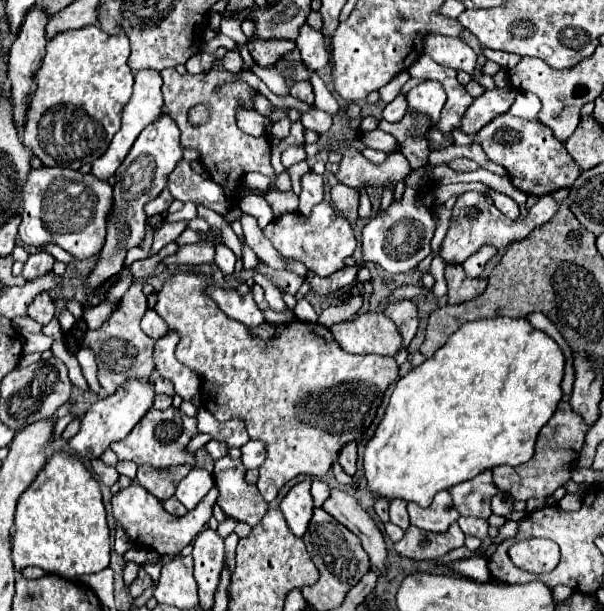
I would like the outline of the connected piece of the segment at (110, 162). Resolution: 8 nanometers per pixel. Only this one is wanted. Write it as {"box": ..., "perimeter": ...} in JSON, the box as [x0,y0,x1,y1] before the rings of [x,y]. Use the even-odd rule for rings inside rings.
{"box":[91,70,163,180],"perimeter":[[[141,70],[141,72],[135,72],[135,88],[133,88],[133,96],[131,100],[125,104],[123,108],[123,116],[121,116],[121,130],[115,134],[115,138],[111,140],[107,152],[97,158],[91,166],[91,174],[97,176],[99,180],[109,180],[111,176],[115,176],[117,168],[121,166],[121,162],[125,160],[127,152],[131,150],[133,142],[137,140],[137,136],[141,134],[141,130],[151,124],[153,120],[159,118],[161,114],[161,108],[163,108],[163,94],[161,94],[161,74],[155,72],[155,70]]]}

